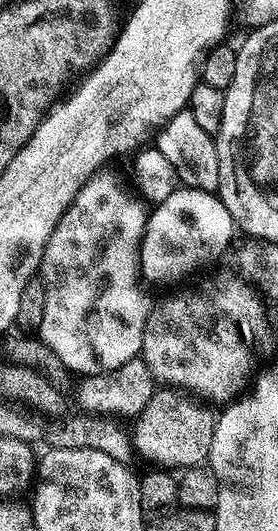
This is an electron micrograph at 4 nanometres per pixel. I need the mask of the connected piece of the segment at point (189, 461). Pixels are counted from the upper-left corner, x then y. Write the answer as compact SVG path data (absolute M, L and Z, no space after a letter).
M169 387L155 388L144 411L133 418L132 449L149 464L167 471L181 471L203 464L209 458L214 434L215 414L209 413L193 396Z

